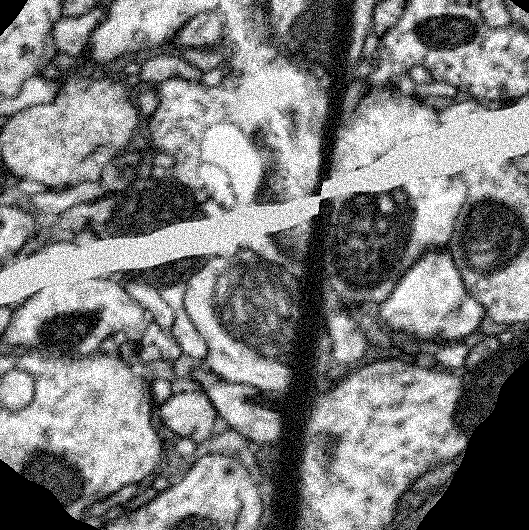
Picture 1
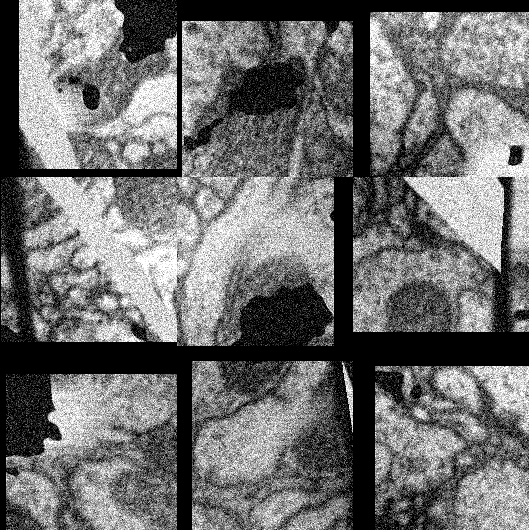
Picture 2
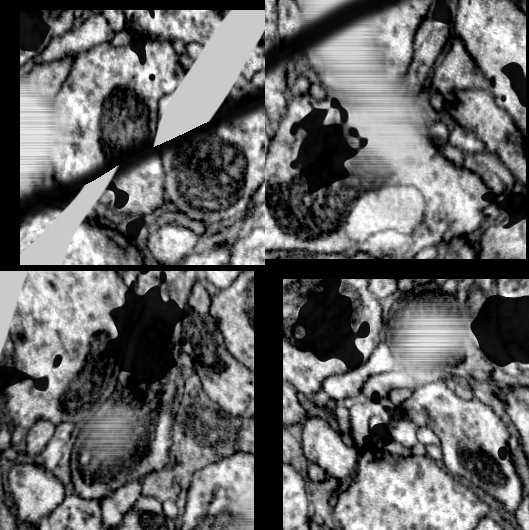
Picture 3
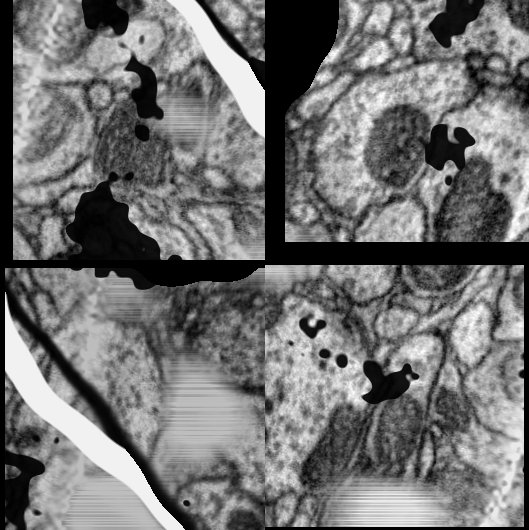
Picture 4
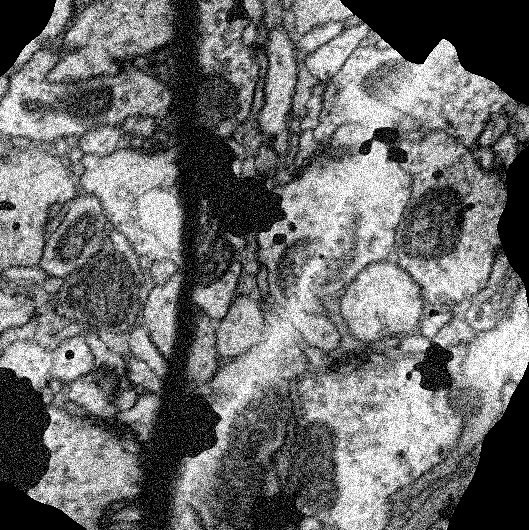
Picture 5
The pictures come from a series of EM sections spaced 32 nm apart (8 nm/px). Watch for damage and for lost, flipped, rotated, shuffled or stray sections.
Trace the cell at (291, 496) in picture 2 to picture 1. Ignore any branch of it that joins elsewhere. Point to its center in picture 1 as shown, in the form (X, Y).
(349, 346)

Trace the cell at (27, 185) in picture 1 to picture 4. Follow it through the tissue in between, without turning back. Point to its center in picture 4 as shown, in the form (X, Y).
(215, 179)

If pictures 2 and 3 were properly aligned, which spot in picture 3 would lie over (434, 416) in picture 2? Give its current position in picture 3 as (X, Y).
(466, 159)

